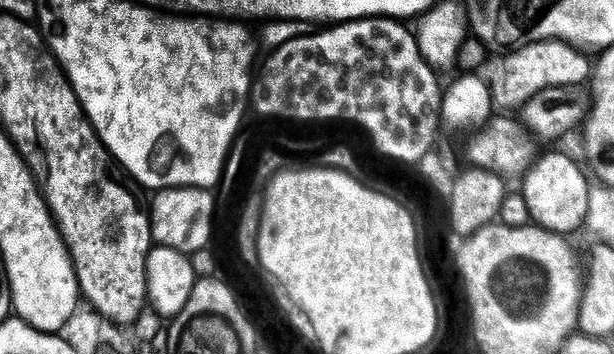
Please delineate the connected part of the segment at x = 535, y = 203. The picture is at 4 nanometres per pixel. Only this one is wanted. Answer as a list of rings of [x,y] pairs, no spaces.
[[[546,156],[525,177],[524,195],[533,223],[550,232],[569,234],[585,225],[589,212],[590,181],[582,168],[570,156]]]

